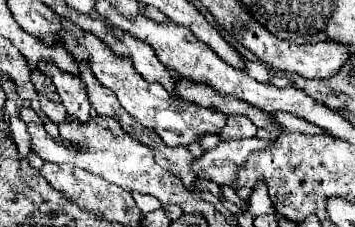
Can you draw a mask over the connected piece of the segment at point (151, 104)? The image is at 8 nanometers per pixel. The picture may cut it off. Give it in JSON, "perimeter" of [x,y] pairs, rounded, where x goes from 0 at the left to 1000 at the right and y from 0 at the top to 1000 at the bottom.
{"perimeter":[[[166,75],[172,84],[172,137],[161,154],[161,181],[194,225],[194,242],[211,269],[239,269],[251,278],[268,348],[296,374],[301,392],[313,392],[341,471],[375,515],[386,524],[408,568],[431,568],[454,621],[470,648],[504,648],[504,639],[532,639],[544,621],[555,621],[572,595],[617,595],[628,551],[639,542],[639,507],[600,489],[600,480],[577,480],[577,471],[555,471],[544,454],[527,454],[504,427],[493,427],[487,410],[476,410],[454,366],[442,357],[408,357],[392,322],[380,322],[380,295],[369,286],[363,251],[346,242],[324,242],[301,189],[290,189],[285,172],[273,172],[262,145],[234,137],[223,110],[211,110],[200,84],[189,75]]]}

